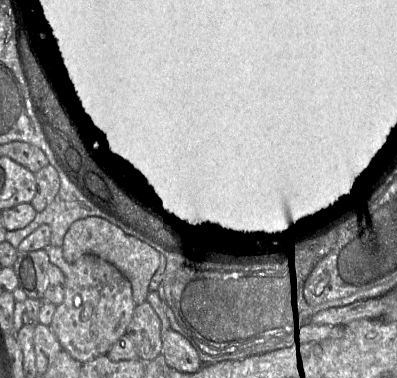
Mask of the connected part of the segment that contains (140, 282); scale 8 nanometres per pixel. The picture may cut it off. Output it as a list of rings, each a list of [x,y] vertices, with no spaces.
[[[95,217],[79,219],[71,224],[62,245],[63,257],[74,263],[84,255],[96,256],[114,266],[130,283],[135,305],[146,302],[149,282],[159,266],[159,253],[144,242],[126,235],[118,227]]]

